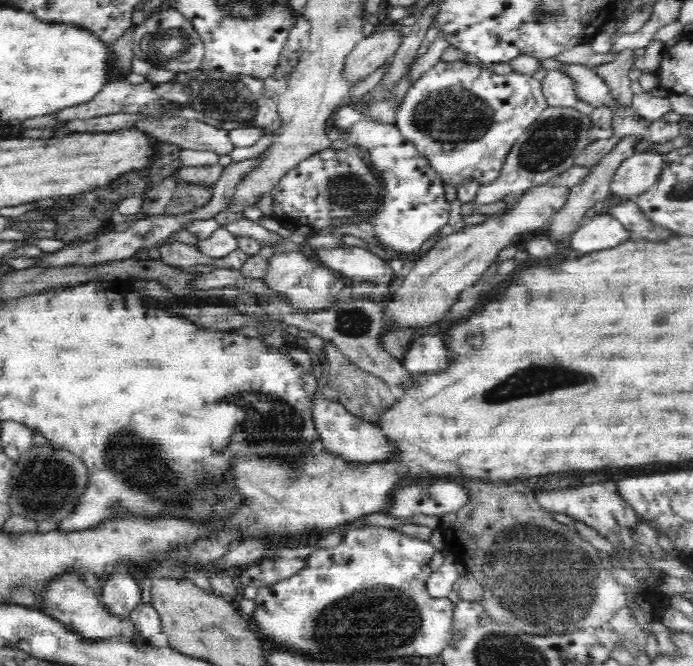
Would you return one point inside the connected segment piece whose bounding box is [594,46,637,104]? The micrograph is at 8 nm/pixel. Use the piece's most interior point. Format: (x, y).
(615, 73)

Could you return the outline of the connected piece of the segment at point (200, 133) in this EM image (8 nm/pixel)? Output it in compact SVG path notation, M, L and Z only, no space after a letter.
M192 115L188 120L182 117L146 119L138 122L136 129L152 140L166 141L191 151L212 151L224 156L224 154L230 154L235 147L228 139L228 130L217 129L211 124L204 123L203 119L195 115Z

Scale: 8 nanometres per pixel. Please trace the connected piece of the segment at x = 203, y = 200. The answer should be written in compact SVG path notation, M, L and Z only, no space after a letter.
M182 184L174 190L171 202L167 205L164 214L171 218L178 218L178 215L192 214L206 204L210 204L213 192L201 186Z

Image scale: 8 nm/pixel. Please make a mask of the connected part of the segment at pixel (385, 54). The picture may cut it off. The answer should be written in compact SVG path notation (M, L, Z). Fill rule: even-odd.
M394 30L374 32L364 37L346 57L342 68L342 79L348 83L348 88L356 86L386 64L398 50L400 38L401 34Z

